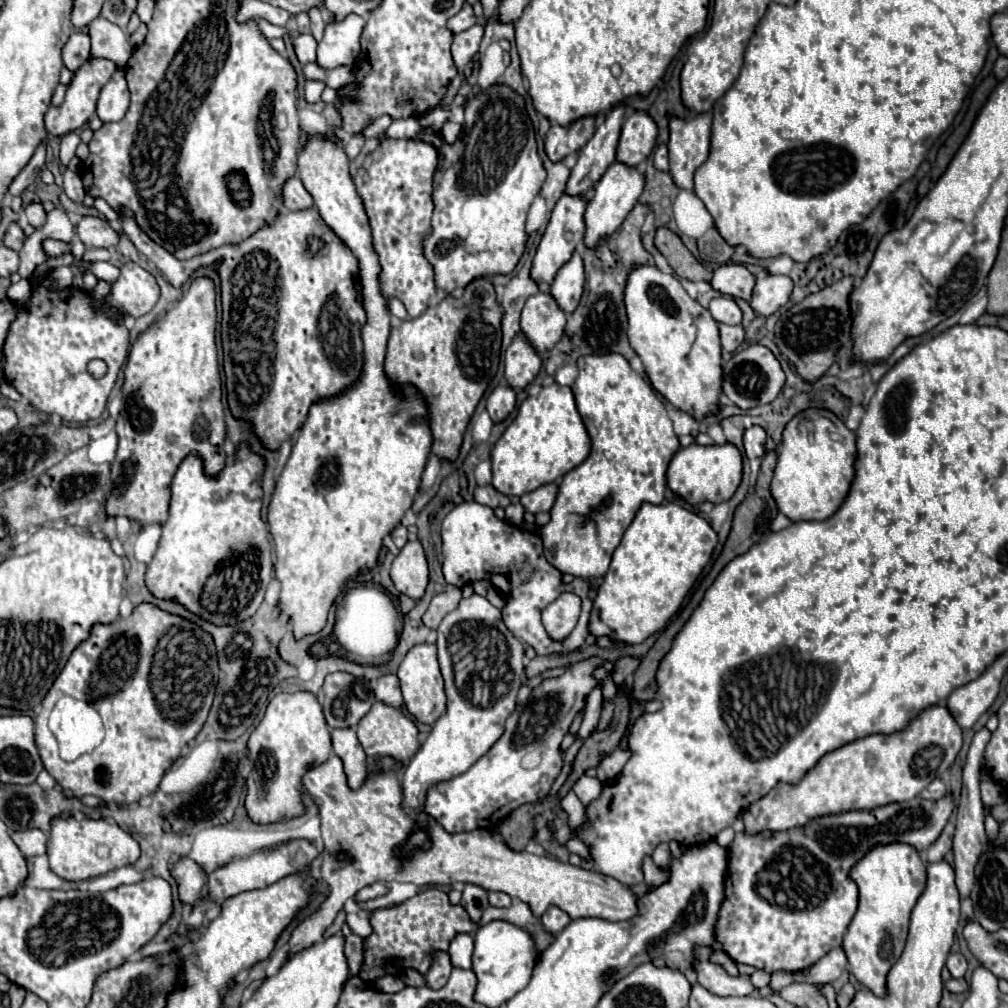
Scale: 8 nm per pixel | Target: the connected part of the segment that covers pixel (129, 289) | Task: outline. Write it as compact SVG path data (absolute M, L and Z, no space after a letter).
M128 261L120 269L120 277L112 287L108 305L116 305L124 315L140 317L156 305L158 295L160 289L154 277L140 265Z

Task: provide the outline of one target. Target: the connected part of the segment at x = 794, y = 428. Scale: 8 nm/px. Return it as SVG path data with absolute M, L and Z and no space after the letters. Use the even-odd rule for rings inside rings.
M830 411L798 413L784 429L772 477L772 497L790 521L824 521L844 503L856 473L856 433ZM804 421L812 423L812 429Z

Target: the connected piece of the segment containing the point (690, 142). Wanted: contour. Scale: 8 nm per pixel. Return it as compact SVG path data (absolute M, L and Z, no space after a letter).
M700 113L690 119L670 115L670 175L680 189L694 187L692 175L706 161L710 151L710 125L712 113Z

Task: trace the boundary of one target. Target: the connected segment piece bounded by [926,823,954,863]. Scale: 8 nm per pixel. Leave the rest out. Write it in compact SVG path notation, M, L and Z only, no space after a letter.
M948 823L942 831L942 835L928 847L926 851L926 859L928 863L936 863L936 861L942 861L944 855L952 849L952 837L954 837L954 825Z

